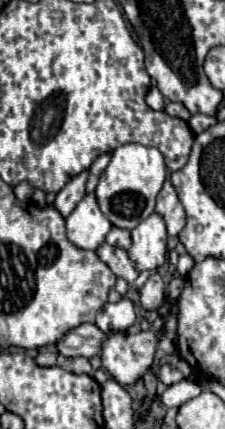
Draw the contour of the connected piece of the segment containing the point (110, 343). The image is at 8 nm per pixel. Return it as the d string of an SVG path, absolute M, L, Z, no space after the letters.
M164 326L160 330L128 334L114 332L102 344L102 368L122 386L134 386L152 366L158 342L164 334Z

